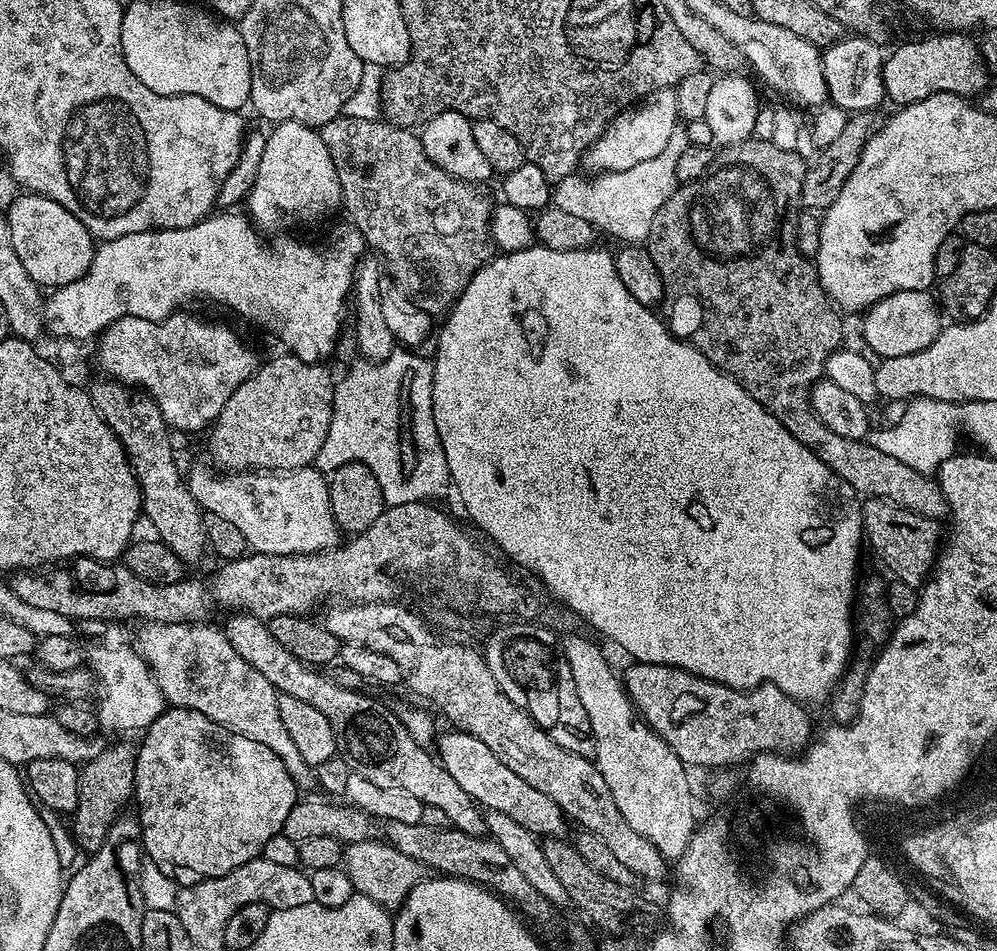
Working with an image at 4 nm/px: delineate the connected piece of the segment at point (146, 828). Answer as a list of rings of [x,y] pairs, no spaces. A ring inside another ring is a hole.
[[[171,706],[165,707],[164,713],[143,733],[142,739],[144,741],[136,748],[134,808],[136,804],[137,810],[135,809],[135,811],[138,813],[140,822],[140,840],[142,845],[144,844],[144,852],[148,855],[147,859],[154,866],[158,866],[158,870],[162,870],[162,874],[166,874],[166,878],[175,880],[177,885],[183,886],[196,884],[199,880],[209,880],[211,876],[230,874],[230,870],[257,859],[266,846],[266,842],[270,841],[270,838],[274,838],[275,835],[283,833],[286,818],[289,817],[290,810],[294,810],[298,799],[298,793],[296,793],[298,785],[296,779],[286,770],[286,766],[282,766],[282,758],[278,758],[278,754],[274,754],[274,750],[270,750],[270,746],[262,746],[262,742],[254,742],[254,738],[246,738],[242,734],[218,726],[218,722],[206,718],[206,714],[198,714],[198,710],[186,710]]]

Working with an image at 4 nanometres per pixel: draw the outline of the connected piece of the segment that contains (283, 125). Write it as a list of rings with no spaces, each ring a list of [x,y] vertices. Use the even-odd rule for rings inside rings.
[[[281,120],[273,128],[276,129],[266,135],[266,150],[262,150],[258,178],[254,178],[254,186],[246,201],[247,215],[253,225],[264,234],[276,234],[281,230],[291,229],[288,228],[291,224],[304,224],[307,220],[316,220],[335,208],[339,209],[342,204],[338,170],[334,170],[334,158],[330,158],[330,150],[326,150],[326,142],[320,137],[319,131],[309,124],[299,124],[293,120]]]

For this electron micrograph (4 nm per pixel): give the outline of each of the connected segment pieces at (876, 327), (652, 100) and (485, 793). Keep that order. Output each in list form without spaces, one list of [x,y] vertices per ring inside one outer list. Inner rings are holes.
[[[927,289],[896,291],[865,311],[862,332],[867,344],[878,354],[877,357],[905,357],[930,346],[942,327],[939,303],[930,295]]]
[[[660,88],[658,91],[651,92],[636,105],[623,109],[608,124],[607,130],[581,156],[581,167],[598,174],[602,171],[617,172],[630,169],[640,162],[649,161],[662,152],[677,124],[678,105],[675,91]]]
[[[441,731],[438,736],[440,765],[446,770],[446,774],[454,777],[458,786],[462,786],[462,790],[466,790],[466,794],[470,794],[470,798],[476,801],[481,809],[507,814],[514,818],[514,822],[526,826],[526,830],[541,838],[564,838],[569,835],[567,832],[570,824],[564,811],[550,798],[546,798],[542,790],[534,790],[530,782],[518,778],[518,774],[514,774],[514,770],[510,770],[510,766],[506,766],[498,758],[498,754],[490,750],[490,746],[486,746],[486,742],[474,738],[474,734],[469,732],[447,731]]]

